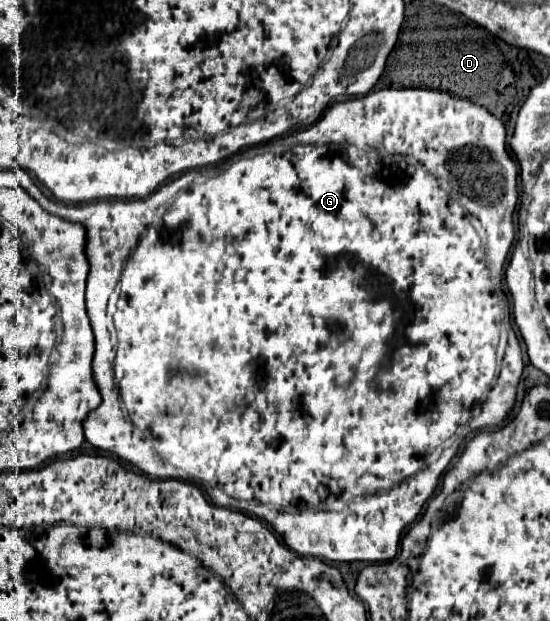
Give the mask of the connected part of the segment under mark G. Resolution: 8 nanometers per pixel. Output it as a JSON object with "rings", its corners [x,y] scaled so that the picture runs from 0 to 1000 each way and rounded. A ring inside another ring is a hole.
{"rings":[[[700,142],[700,143],[695,143],[695,145],[689,145],[689,148],[671,148],[671,151],[667,151],[667,155],[656,155],[656,158],[635,158],[635,161],[627,161],[627,164],[613,164],[613,167],[609,167],[609,171],[602,171],[602,174],[598,174],[598,177],[595,177],[595,184],[591,184],[591,187],[587,187],[587,190],[584,190],[584,193],[580,193],[580,196],[573,196],[573,200],[569,200],[569,203],[562,203],[562,206],[555,206],[555,209],[544,209],[544,213],[533,213],[533,216],[525,216],[525,219],[515,219],[515,222],[504,222],[504,225],[496,225],[496,229],[489,229],[489,242],[482,242],[482,238],[456,238],[456,242],[442,242],[442,245],[438,245],[438,248],[431,248],[431,251],[424,251],[424,254],[416,254],[416,258],[409,258],[409,261],[405,261],[405,264],[398,264],[398,267],[384,267],[384,271],[369,271],[369,274],[351,274],[351,277],[340,277],[340,280],[333,280],[333,283],[325,283],[325,287],[322,287],[322,290],[311,290],[311,293],[307,293],[307,296],[300,296],[300,300],[293,300],[293,303],[289,303],[289,306],[285,306],[285,309],[278,309],[278,312],[275,312],[275,316],[267,316],[267,319],[260,319],[260,322],[173,322],[173,325],[151,325],[151,329],[133,329],[133,332],[125,332],[125,329],[115,329],[115,325],[100,325],[100,322],[93,322],[93,319],[85,319],[85,316],[82,316],[82,312],[78,312],[78,309],[75,309],[75,306],[71,306],[71,329],[75,329],[75,332],[78,332],[78,335],[82,335],[82,338],[85,338],[85,341],[93,341],[93,345],[100,345],[100,348],[111,348],[111,351],[118,351],[118,354],[129,354],[129,357],[144,357],[144,361],[151,361],[151,364],[155,364],[155,367],[158,367],[158,415],[162,415],[162,425],[165,425],[165,438],[162,438],[162,448],[158,448],[158,477],[155,477],[155,483],[158,483],[158,506],[162,506],[162,512],[165,512],[165,525],[169,525],[169,538],[173,538],[173,573],[169,573],[169,609],[173,609],[173,618],[176,618],[176,625],[180,625],[180,631],[184,631],[184,641],[187,641],[187,647],[184,647],[184,654],[180,654],[180,657],[176,657],[176,660],[169,660],[169,663],[165,663],[165,667],[162,667],[162,670],[158,670],[158,673],[155,673],[155,680],[151,680],[151,689],[155,689],[155,705],[158,705],[158,709],[162,709],[162,712],[165,712],[165,715],[169,715],[169,718],[173,718],[173,721],[180,721],[180,725],[187,725],[187,728],[195,728],[195,731],[202,731],[202,734],[209,734],[209,738],[216,738],[216,741],[220,741],[220,744],[227,744],[227,747],[235,747],[235,750],[242,750],[242,754],[245,754],[245,757],[249,757],[249,760],[256,760],[256,763],[264,763],[264,767],[271,767],[271,770],[289,770],[289,773],[296,773],[296,770],[322,770],[322,771],[329,771],[329,773],[333,773],[333,775],[342,775],[342,776],[345,776],[345,778],[351,778],[351,779],[356,779],[356,781],[362,781],[362,783],[369,783],[369,789],[376,789],[376,799],[380,799],[380,802],[384,802],[384,808],[387,808],[387,812],[395,812],[395,815],[416,815],[416,818],[427,818],[427,821],[442,821],[442,824],[445,824],[445,828],[456,828],[456,831],[467,831],[467,834],[475,834],[475,837],[482,837],[482,841],[485,841],[485,844],[489,844],[489,847],[496,847],[496,853],[500,853],[500,857],[507,857],[507,860],[511,860],[511,866],[515,866],[515,870],[518,870],[518,876],[522,876],[522,879],[525,879],[525,882],[529,882],[529,886],[533,886],[533,889],[540,889],[540,892],[544,892],[544,895],[573,895],[573,899],[587,899],[587,902],[598,902],[598,905],[645,905],[645,902],[660,902],[660,905],[704,905],[704,902],[715,902],[715,899],[718,899],[718,892],[722,892],[722,882],[725,882],[725,866],[729,866],[729,857],[733,857],[733,850],[736,850],[736,847],[744,847],[744,844],[747,844],[747,841],[755,841],[755,837],[758,837],[758,831],[762,831],[762,828],[765,828],[765,821],[769,821],[769,812],[773,812],[773,808],[776,808],[776,805],[780,805],[780,799],[784,799],[784,795],[787,795],[787,789],[791,789],[791,783],[795,783],[795,776],[798,776],[798,770],[802,770],[802,765],[804,765],[804,763],[805,763],[805,760],[809,760],[809,757],[813,757],[813,750],[816,750],[816,744],[820,744],[820,738],[824,738],[824,734],[827,734],[827,728],[831,728],[831,718],[835,718],[835,720],[833,720],[833,728],[831,728],[831,731],[833,731],[833,729],[835,729],[835,725],[836,725],[836,721],[838,721],[838,720],[836,720],[836,718],[840,718],[840,717],[842,717],[842,715],[844,715],[844,713],[845,713],[845,710],[847,710],[847,707],[845,707],[845,705],[847,705],[847,704],[851,704],[851,702],[853,702],[853,697],[845,697],[845,696],[847,696],[847,692],[849,692],[849,684],[847,684],[847,683],[849,683],[849,680],[853,680],[853,692],[864,692],[864,689],[867,689],[867,692],[871,692],[871,689],[880,689],[880,691],[876,691],[876,692],[891,692],[891,691],[902,691],[902,689],[909,689],[909,688],[900,688],[900,689],[882,689],[882,686],[911,686],[911,683],[915,683],[915,676],[918,676],[918,673],[922,673],[922,667],[925,667],[925,660],[929,660],[929,657],[933,657],[933,647],[936,647],[936,634],[940,634],[940,622],[942,622],[942,618],[944,618],[944,615],[945,615],[945,610],[947,610],[947,605],[949,605],[949,601],[951,601],[951,594],[953,594],[953,585],[951,585],[951,576],[949,576],[949,565],[947,565],[947,559],[945,559],[945,554],[944,554],[944,549],[942,549],[942,546],[940,546],[940,541],[936,541],[936,535],[935,535],[935,531],[933,531],[933,528],[931,528],[931,520],[929,520],[929,515],[927,515],[927,512],[929,512],[929,499],[927,499],[927,493],[925,493],[925,488],[924,488],[924,483],[922,483],[922,477],[918,477],[918,473],[915,473],[915,470],[911,470],[911,457],[913,457],[913,441],[915,441],[915,438],[916,438],[916,428],[918,428],[918,425],[920,425],[920,419],[922,419],[922,412],[924,412],[924,407],[925,407],[925,403],[927,403],[927,401],[929,401],[929,398],[931,398],[931,393],[933,393],[933,386],[936,386],[936,364],[933,364],[933,341],[936,341],[936,338],[938,338],[938,333],[940,333],[940,319],[944,319],[944,309],[942,309],[942,306],[940,306],[940,291],[942,291],[942,282],[944,282],[944,272],[942,272],[942,266],[940,266],[940,262],[938,262],[938,261],[936,261],[936,259],[935,259],[935,258],[929,258],[929,251],[925,251],[925,245],[922,245],[922,235],[918,235],[918,203],[915,203],[915,200],[911,200],[911,193],[904,193],[904,190],[900,190],[900,187],[896,187],[896,184],[889,184],[889,180],[885,180],[885,177],[882,177],[882,174],[878,174],[878,171],[867,171],[867,167],[860,167],[860,164],[853,164],[853,161],[845,161],[845,158],[827,158],[827,155],[816,155],[816,151],[813,151],[813,148],[795,148],[795,145],[776,145],[776,143],[765,143],[765,142],[736,142],[736,143],[727,143],[727,145],[725,145],[725,143],[716,143],[716,142]],[[849,242],[853,242],[853,251],[856,251],[856,254],[860,254],[860,258],[845,258],[845,254],[831,254],[831,251],[842,251],[842,245],[849,245]],[[816,267],[853,267],[853,274],[816,274]],[[395,715],[405,715],[405,744],[402,744],[402,728],[395,728]]]}

